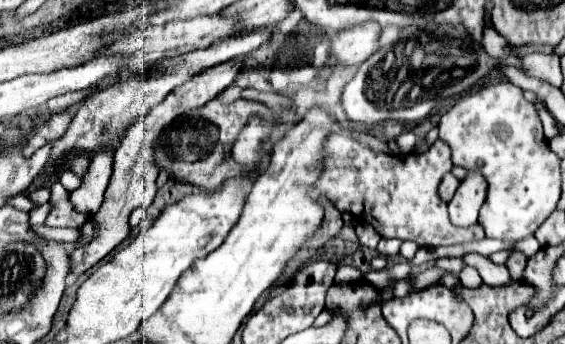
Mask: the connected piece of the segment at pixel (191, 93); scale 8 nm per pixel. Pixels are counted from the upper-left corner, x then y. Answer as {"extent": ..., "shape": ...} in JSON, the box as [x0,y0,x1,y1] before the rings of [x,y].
{"extent":[70,61,242,275],"shape":[[[228,61],[228,63],[220,63],[216,67],[208,67],[206,71],[200,71],[196,75],[192,75],[186,83],[182,83],[180,87],[176,87],[174,91],[170,91],[170,95],[162,103],[158,103],[156,107],[152,107],[148,115],[136,119],[136,123],[132,127],[128,127],[128,131],[124,133],[124,139],[122,139],[120,147],[114,153],[112,177],[110,177],[110,183],[106,187],[102,207],[92,217],[92,221],[96,223],[94,237],[86,245],[76,247],[72,251],[72,255],[70,255],[70,273],[72,275],[86,273],[96,263],[100,263],[114,247],[118,247],[128,237],[128,231],[130,231],[128,217],[130,217],[130,213],[136,207],[148,207],[154,201],[156,179],[160,175],[160,169],[156,167],[154,153],[158,149],[160,135],[164,133],[164,129],[176,117],[184,115],[186,111],[198,109],[198,107],[206,105],[208,101],[212,101],[220,91],[224,91],[228,85],[232,85],[232,81],[234,81],[234,77],[236,77],[236,73],[240,69],[242,69],[240,61]]]}

